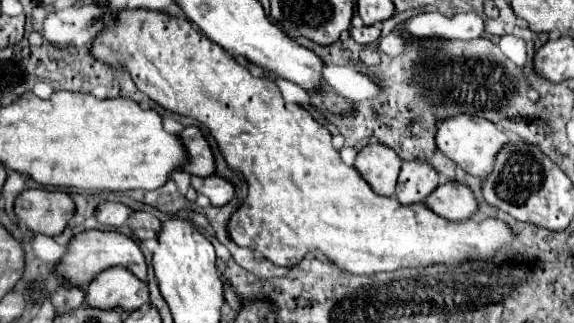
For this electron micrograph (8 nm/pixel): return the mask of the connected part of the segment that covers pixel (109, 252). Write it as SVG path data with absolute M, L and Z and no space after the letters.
M84 231L70 241L68 251L60 259L56 271L60 273L62 279L72 279L72 283L88 285L100 271L114 267L114 265L122 265L122 267L130 269L138 279L146 281L148 265L146 265L146 259L144 259L138 243L132 237L118 233L118 231Z

